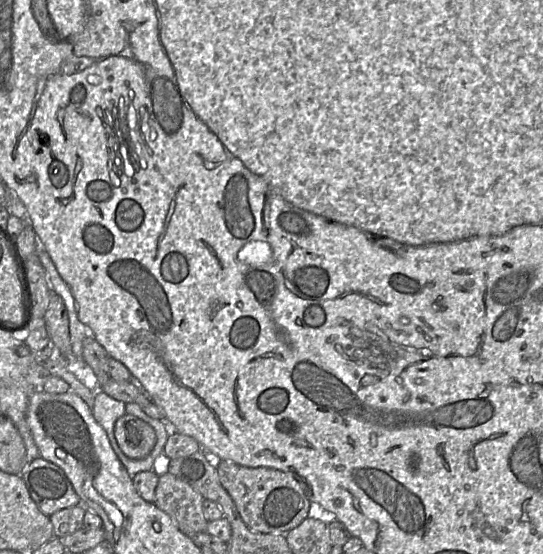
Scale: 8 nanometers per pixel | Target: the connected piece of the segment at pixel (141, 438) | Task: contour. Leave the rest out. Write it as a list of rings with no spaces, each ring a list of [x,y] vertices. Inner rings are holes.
[[[127,413],[116,420],[114,435],[121,451],[136,460],[146,458],[157,441],[155,431],[148,423]]]

